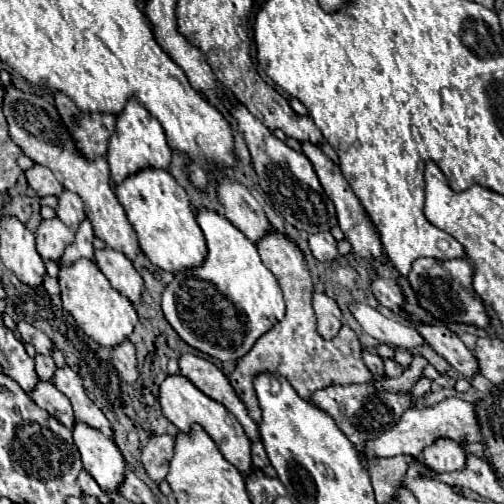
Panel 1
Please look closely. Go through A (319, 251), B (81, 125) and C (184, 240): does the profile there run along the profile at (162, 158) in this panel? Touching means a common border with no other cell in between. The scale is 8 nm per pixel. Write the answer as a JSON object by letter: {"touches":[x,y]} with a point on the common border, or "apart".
{"A":"apart","B":{"touches":[111,135]},"C":{"touches":[141,169]}}

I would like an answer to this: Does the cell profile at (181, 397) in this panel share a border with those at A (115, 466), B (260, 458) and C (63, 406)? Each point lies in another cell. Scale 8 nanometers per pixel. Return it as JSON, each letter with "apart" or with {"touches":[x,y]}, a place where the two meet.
{"A":"apart","B":{"touches":[250,455]},"C":"apart"}

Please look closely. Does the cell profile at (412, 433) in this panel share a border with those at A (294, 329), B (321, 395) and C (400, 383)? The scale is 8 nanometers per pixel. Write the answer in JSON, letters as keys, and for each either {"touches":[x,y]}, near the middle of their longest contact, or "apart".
{"A":"apart","B":{"touches":[382,433]},"C":"apart"}

